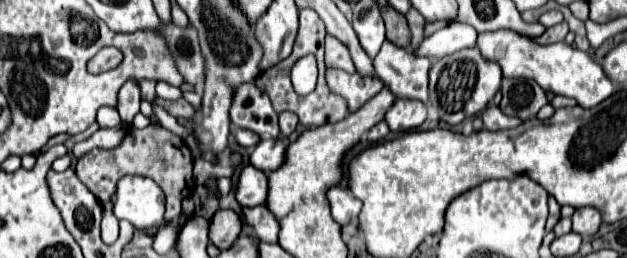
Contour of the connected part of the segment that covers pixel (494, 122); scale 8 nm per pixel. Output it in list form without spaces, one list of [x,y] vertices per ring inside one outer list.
[[[488,107],[488,109],[484,109],[482,119],[484,119],[484,127],[490,129],[490,131],[512,129],[512,127],[518,127],[518,125],[522,123],[522,119],[518,119],[518,117],[508,117],[508,115],[504,115],[498,107]]]

